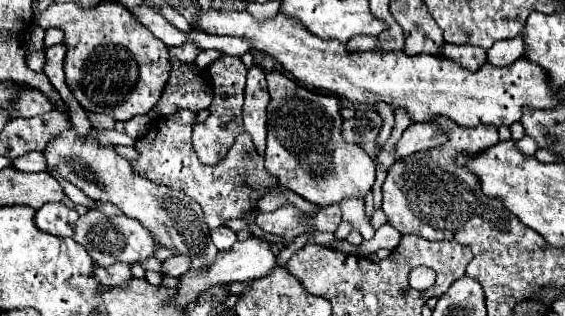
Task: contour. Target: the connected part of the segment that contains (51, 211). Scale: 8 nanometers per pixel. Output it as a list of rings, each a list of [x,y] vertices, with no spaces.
[[[47,203],[35,215],[35,223],[41,231],[59,235],[59,237],[73,237],[77,211],[65,207],[63,203]]]

